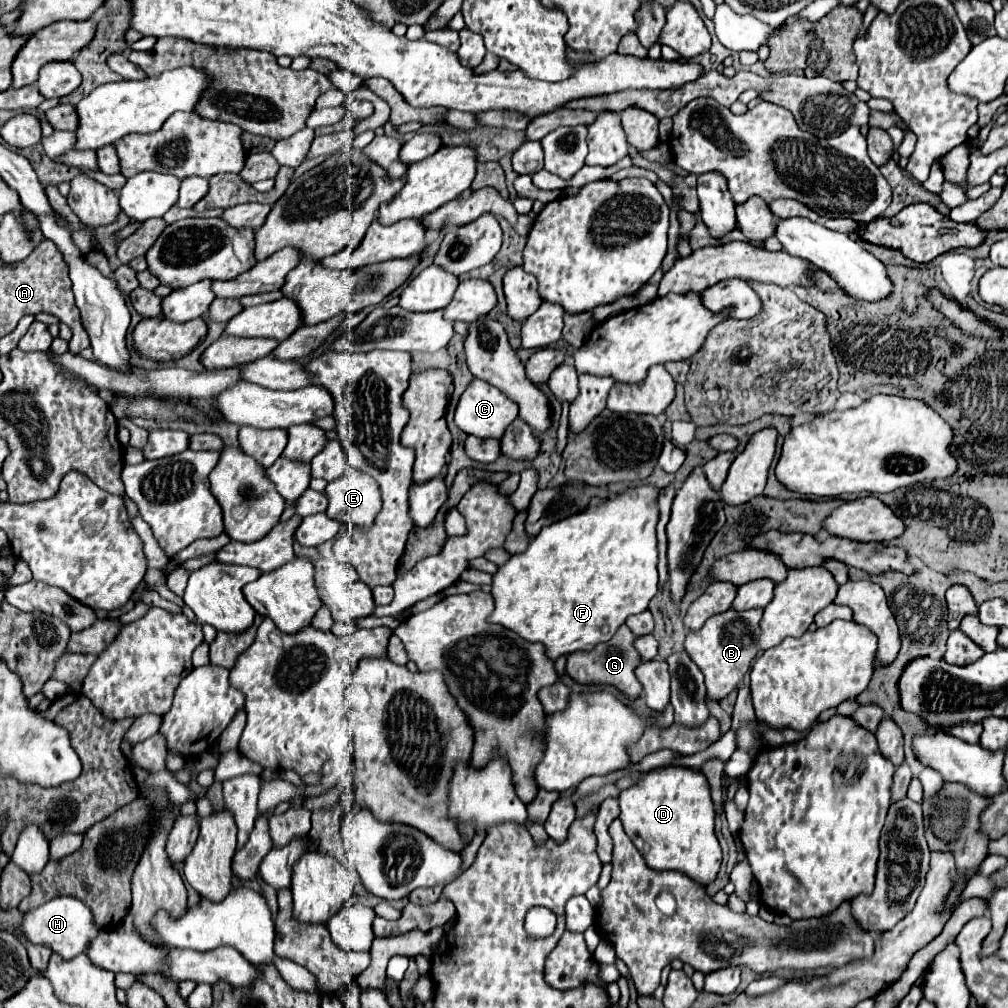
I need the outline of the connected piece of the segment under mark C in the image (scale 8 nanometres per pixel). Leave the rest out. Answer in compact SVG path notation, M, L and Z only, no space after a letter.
M473 380L469 384L469 388L463 392L459 406L455 410L455 424L465 432L465 434L473 434L477 438L497 438L501 440L507 426L517 418L517 404L513 400L509 400L501 390L497 390L495 386L483 382L483 380Z

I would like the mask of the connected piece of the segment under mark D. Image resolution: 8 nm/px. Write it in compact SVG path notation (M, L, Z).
M675 766L655 768L633 788L621 792L619 806L623 830L643 854L649 868L687 874L701 886L707 886L717 878L721 846L713 832L713 800L707 778L701 772Z

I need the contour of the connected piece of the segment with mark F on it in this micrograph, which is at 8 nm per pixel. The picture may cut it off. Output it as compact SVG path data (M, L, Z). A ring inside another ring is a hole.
M641 486L613 496L607 504L595 504L595 508L587 508L587 512L579 516L571 516L571 520L543 528L543 532L529 542L525 552L511 556L495 572L491 582L495 610L487 622L503 626L527 642L543 644L551 660L573 652L589 652L595 644L611 640L625 618L647 610L649 600L657 594L655 526L659 508L655 502L657 490L653 486Z

